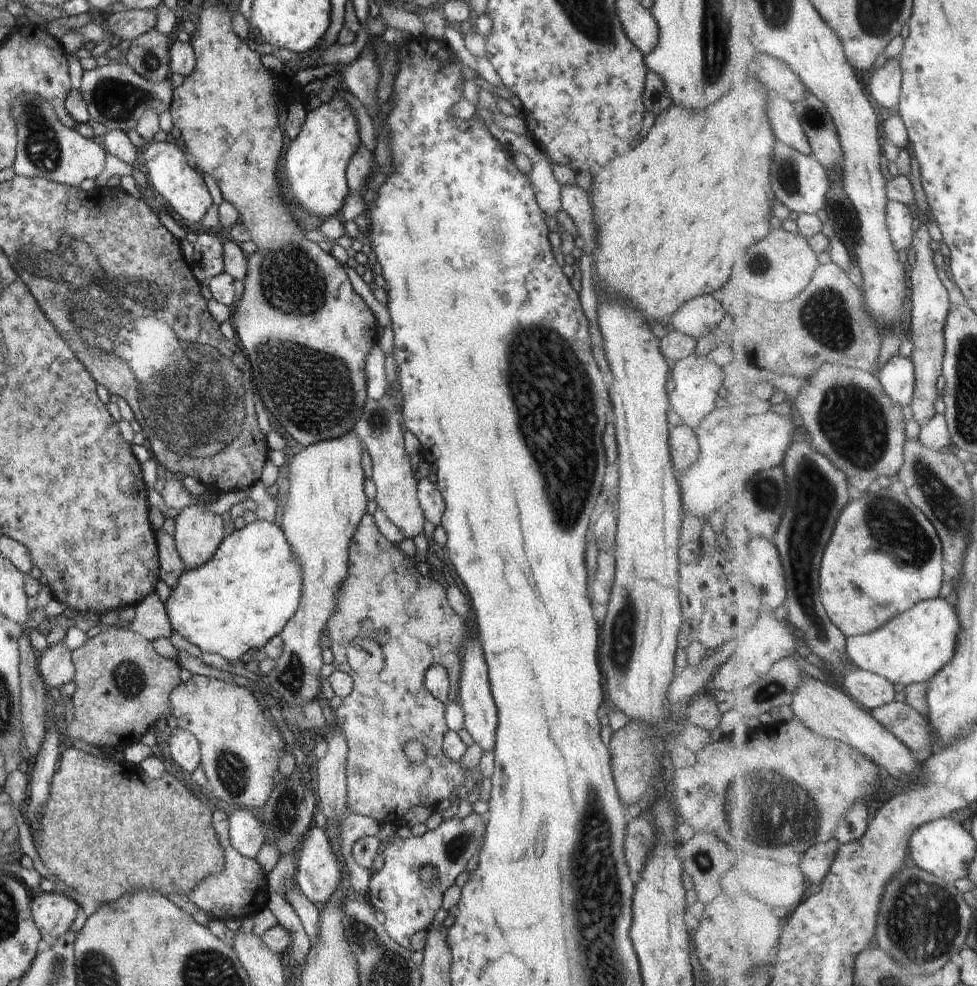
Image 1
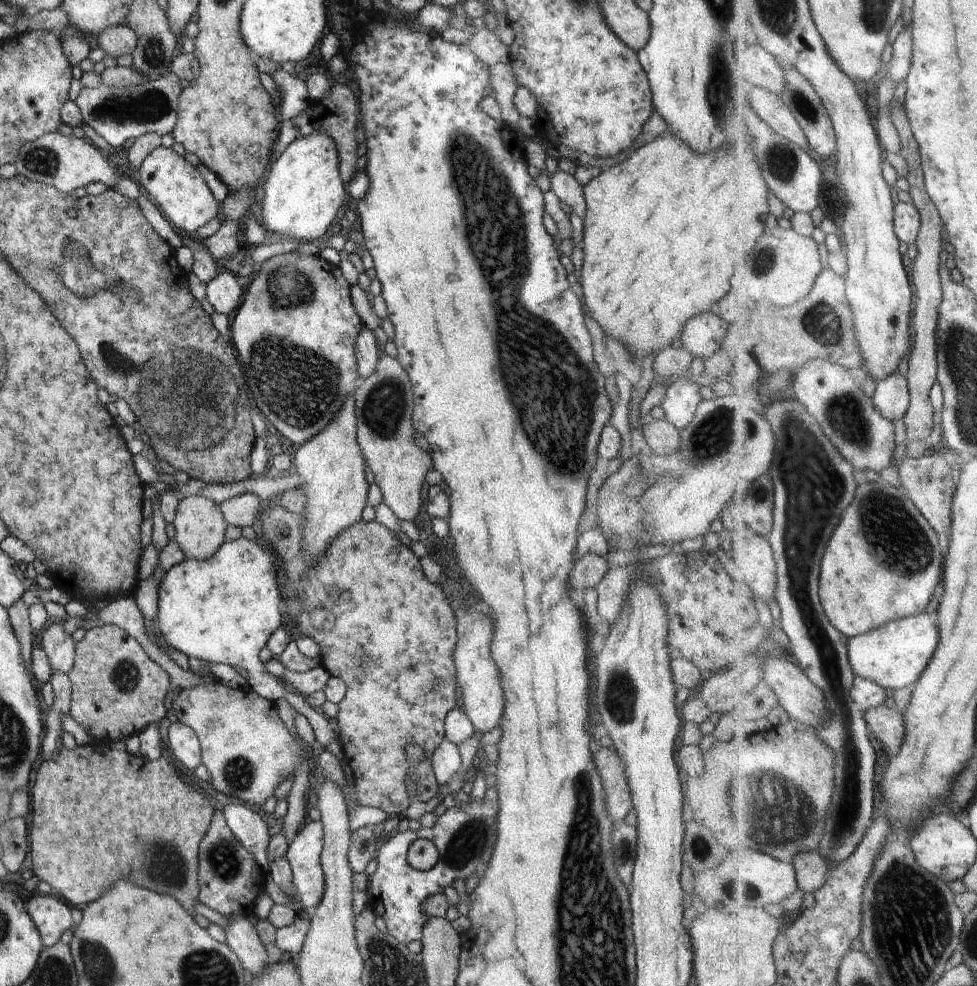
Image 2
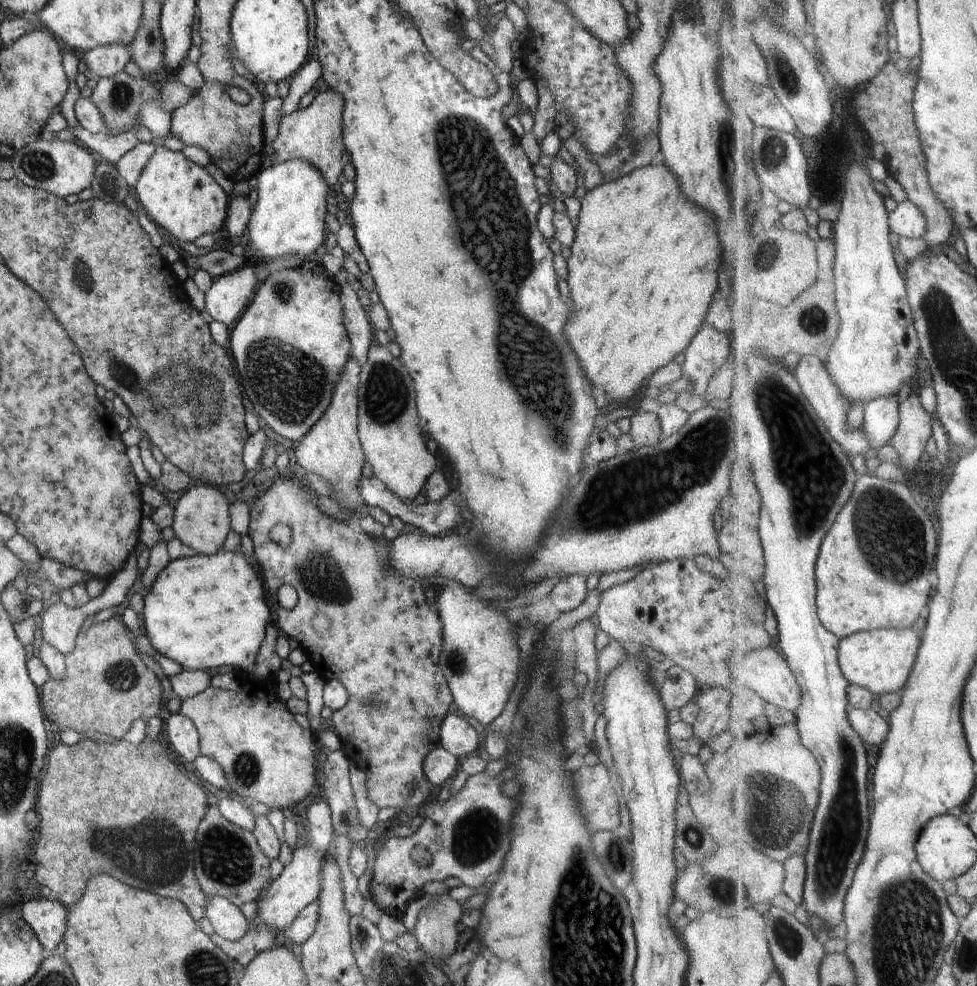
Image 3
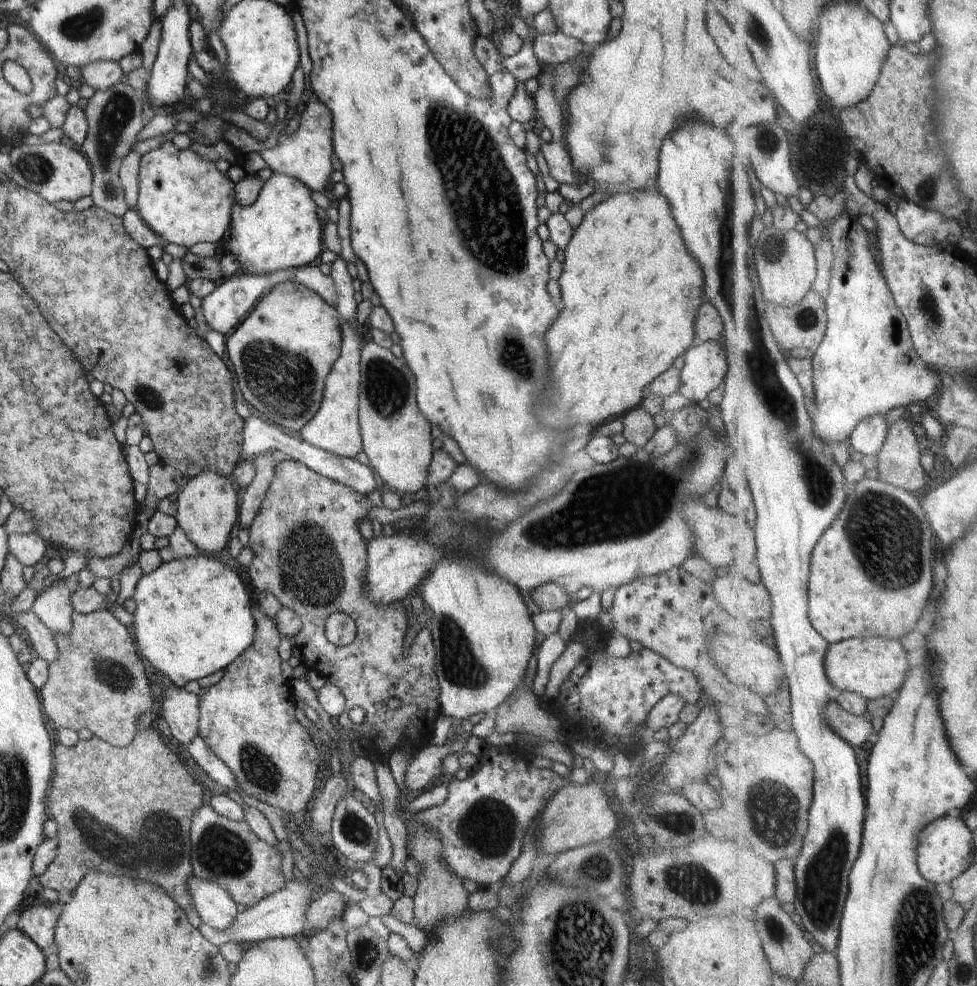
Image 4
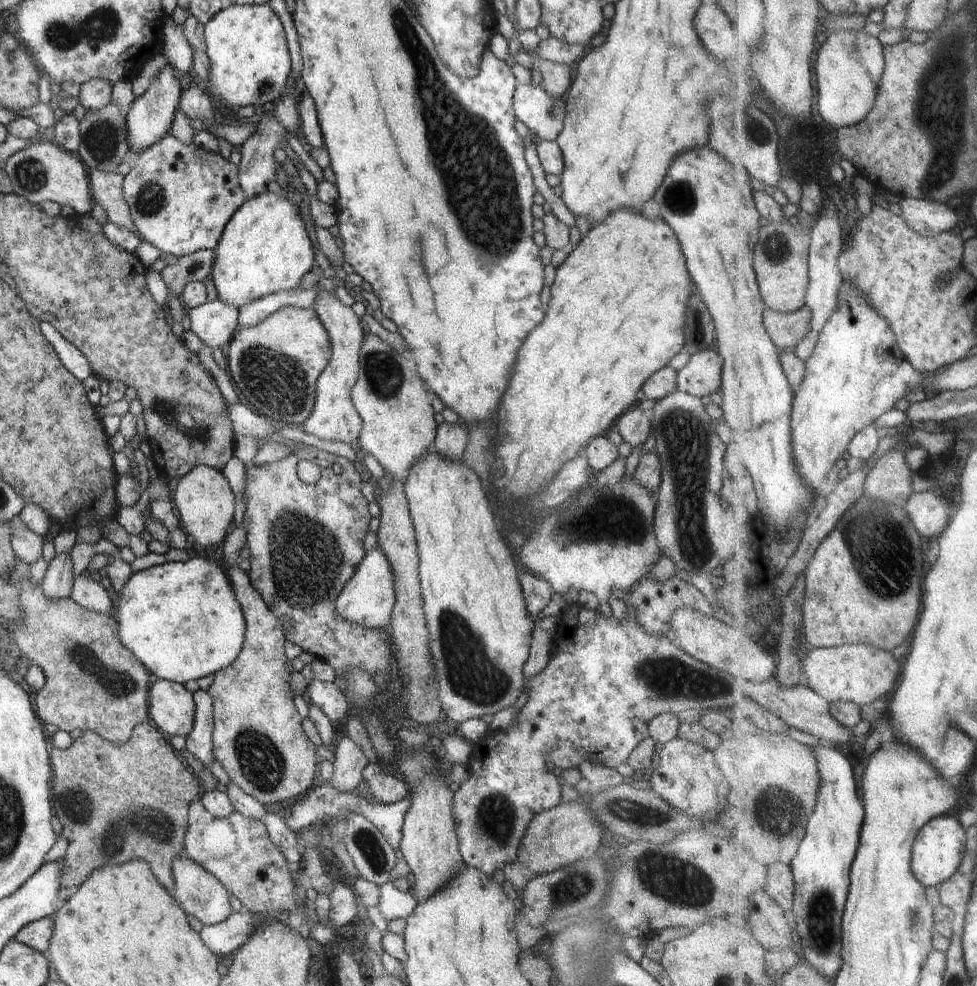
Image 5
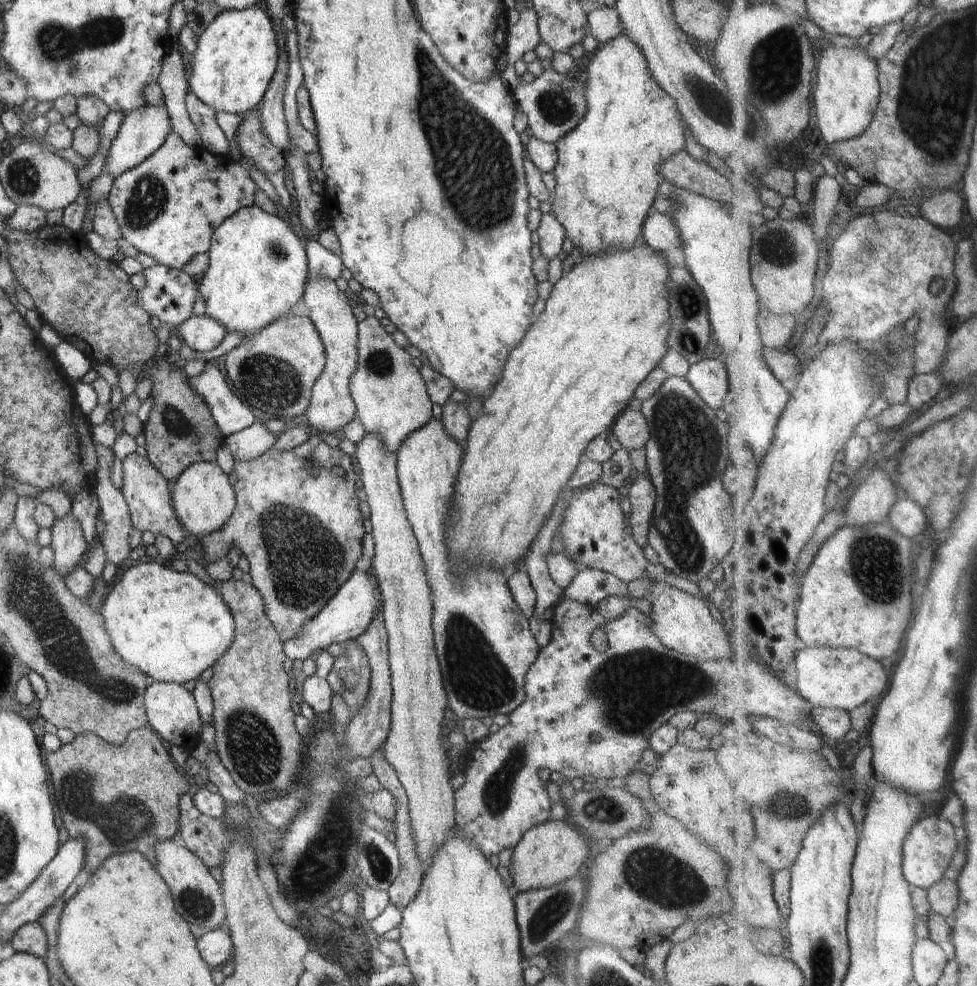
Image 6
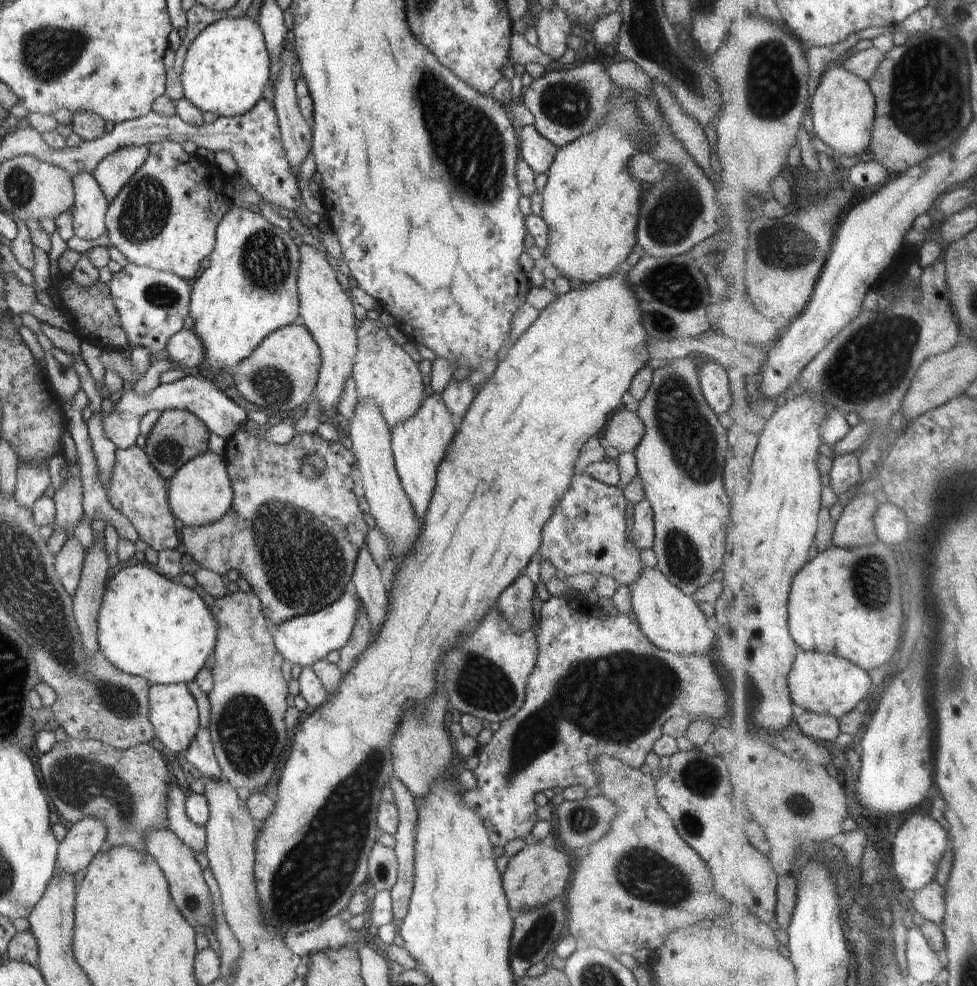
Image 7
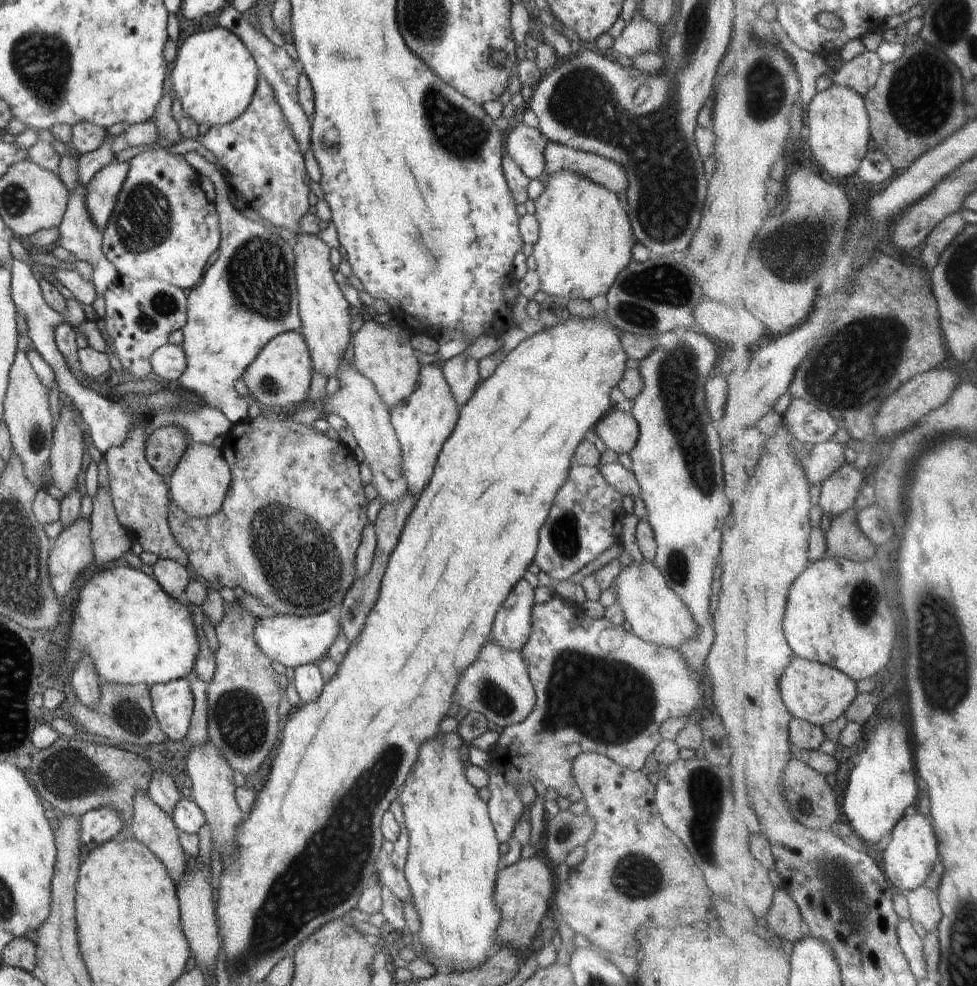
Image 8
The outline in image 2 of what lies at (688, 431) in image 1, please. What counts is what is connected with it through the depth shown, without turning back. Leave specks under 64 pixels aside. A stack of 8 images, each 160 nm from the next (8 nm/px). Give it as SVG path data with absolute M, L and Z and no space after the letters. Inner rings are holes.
M649 418L642 423L642 434L648 443L650 452L667 455L679 447L680 430L672 426L665 418Z

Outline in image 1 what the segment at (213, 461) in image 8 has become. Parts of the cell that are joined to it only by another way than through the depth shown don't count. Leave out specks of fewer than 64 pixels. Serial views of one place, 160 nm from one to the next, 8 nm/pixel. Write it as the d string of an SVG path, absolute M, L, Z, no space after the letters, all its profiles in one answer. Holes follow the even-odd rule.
M202 502L181 508L175 526L175 547L190 570L212 559L224 538L222 517Z

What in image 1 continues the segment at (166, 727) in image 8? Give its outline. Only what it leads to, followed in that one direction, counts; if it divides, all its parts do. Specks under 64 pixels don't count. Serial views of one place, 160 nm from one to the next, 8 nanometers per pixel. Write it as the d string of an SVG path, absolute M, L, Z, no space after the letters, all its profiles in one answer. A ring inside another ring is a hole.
M178 727L169 734L167 744L171 758L186 772L192 773L201 766L200 743L191 732Z

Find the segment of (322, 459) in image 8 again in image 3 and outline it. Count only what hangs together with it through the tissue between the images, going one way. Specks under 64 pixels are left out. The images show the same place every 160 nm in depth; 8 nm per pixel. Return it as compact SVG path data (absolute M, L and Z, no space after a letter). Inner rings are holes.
M294 474L289 477L278 476L273 484L264 492L263 496L256 499L254 506L250 509L250 524L249 524L249 536L254 543L254 554L252 560L256 565L256 568L260 571L261 579L263 580L264 587L266 588L269 607L273 614L273 621L289 638L298 640L300 647L304 648L307 654L307 660L313 664L313 668L316 672L321 673L325 680L336 679L349 694L348 702L344 708L334 711L331 719L332 724L335 726L335 730L339 739L341 740L342 751L349 758L350 761L354 761L357 767L364 772L367 778L367 793L369 799L378 806L379 809L386 808L386 806L392 806L397 811L404 810L410 812L412 808L417 808L422 805L426 798L431 794L433 786L428 782L423 771L424 757L436 747L440 747L440 731L443 720L448 715L448 708L452 704L453 698L447 685L447 680L438 666L438 658L440 658L440 650L442 650L442 624L440 624L440 618L434 614L434 610L430 610L426 606L426 600L424 600L424 590L422 590L421 579L404 578L399 575L389 564L389 552L391 547L389 541L383 536L380 538L374 538L350 523L336 520L329 517L325 513L322 513L316 505L316 494L310 489L310 486L302 480L298 480ZM276 524L285 524L292 530L292 542L290 546L283 547L277 542L270 540L270 529L274 528ZM282 584L290 584L298 594L298 603L293 610L285 610L280 603L277 602L277 590ZM324 615L330 621L330 630L321 635L316 632L313 627L312 620L315 616Z

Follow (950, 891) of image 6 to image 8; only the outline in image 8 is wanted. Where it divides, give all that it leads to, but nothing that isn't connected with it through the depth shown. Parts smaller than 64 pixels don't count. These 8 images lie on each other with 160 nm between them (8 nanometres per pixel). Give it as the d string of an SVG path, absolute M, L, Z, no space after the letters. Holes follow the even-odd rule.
M928 885L907 893L910 903L911 918L920 922L929 933L939 934L939 926L943 920L943 906L939 892Z

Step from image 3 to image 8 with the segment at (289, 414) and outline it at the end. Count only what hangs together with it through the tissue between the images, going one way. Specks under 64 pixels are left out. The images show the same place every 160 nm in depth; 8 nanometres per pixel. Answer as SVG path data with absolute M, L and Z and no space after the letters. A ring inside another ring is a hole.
M296 331L275 336L248 365L241 379L254 400L269 413L294 406L309 398L313 362L304 337Z

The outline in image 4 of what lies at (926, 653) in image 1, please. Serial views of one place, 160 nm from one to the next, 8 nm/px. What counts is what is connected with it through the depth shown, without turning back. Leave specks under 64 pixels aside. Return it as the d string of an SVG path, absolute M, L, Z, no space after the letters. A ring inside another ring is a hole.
M887 637L849 639L831 644L827 655L827 674L836 692L851 691L868 700L879 700L897 695L907 683L910 671L910 654L901 640Z

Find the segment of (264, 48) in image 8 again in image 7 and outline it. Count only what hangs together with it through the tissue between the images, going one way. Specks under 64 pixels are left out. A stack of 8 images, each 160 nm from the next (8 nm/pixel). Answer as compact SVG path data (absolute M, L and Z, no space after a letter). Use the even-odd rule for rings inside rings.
M284 49L282 52L282 68L278 72L278 78L269 78L269 84L272 84L272 90L274 90L274 100L272 100L278 121L282 138L283 148L286 154L286 160L290 164L290 168L294 170L294 176L296 176L296 182L301 177L300 169L306 156L310 154L311 143L313 138L312 126L302 118L300 110L297 104L297 95L295 90L295 78L294 78L294 54L290 50Z

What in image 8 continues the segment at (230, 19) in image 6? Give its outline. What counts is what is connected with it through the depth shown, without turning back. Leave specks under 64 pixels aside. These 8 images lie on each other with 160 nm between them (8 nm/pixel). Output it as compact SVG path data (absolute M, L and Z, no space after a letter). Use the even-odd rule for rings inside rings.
M222 26L192 34L186 38L180 49L177 49L177 55L170 70L173 97L177 100L178 111L195 120L198 126L206 124L209 128L216 124L225 125L236 120L248 108L259 79L259 68L250 50L244 46L244 42L234 32Z

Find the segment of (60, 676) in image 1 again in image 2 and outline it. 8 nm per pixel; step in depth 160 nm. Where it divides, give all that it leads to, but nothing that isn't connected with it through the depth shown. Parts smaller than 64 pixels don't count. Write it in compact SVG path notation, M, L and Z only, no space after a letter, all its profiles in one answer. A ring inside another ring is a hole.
M63 621L52 623L43 630L41 647L45 650L52 671L68 674L73 667L75 657L75 640L66 633Z

